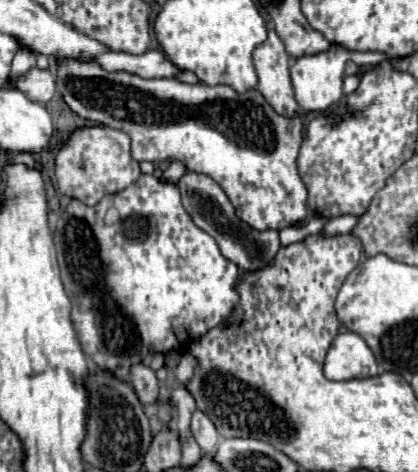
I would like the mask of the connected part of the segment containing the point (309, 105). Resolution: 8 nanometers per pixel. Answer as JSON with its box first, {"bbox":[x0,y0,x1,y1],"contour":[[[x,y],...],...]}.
{"bbox":[291,46,375,112],"contour":[[[333,46],[321,54],[297,58],[291,66],[291,82],[293,82],[293,90],[295,90],[295,98],[297,98],[299,106],[305,112],[313,112],[313,110],[327,110],[329,106],[337,104],[343,98],[343,76],[345,76],[343,66],[345,66],[345,62],[361,60],[365,56],[375,56],[375,54],[351,52],[351,50],[345,50],[343,46]]]}

